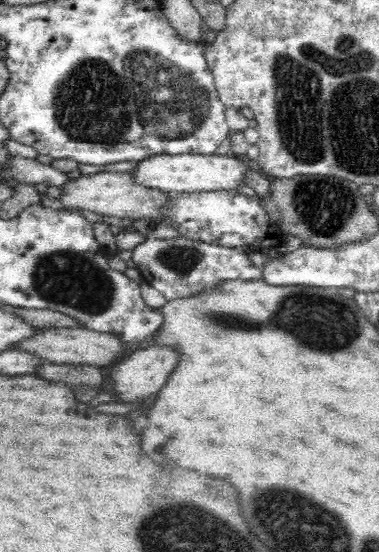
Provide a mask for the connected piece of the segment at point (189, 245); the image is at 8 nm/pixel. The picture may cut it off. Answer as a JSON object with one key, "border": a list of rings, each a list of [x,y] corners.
{"border":[[[181,236],[173,239],[146,238],[145,241],[138,243],[132,249],[130,259],[134,263],[134,268],[139,271],[143,281],[149,285],[151,290],[161,293],[166,301],[197,294],[222,280],[257,280],[263,277],[261,269],[253,266],[246,258],[246,254],[243,254],[239,249],[208,245]]]}

